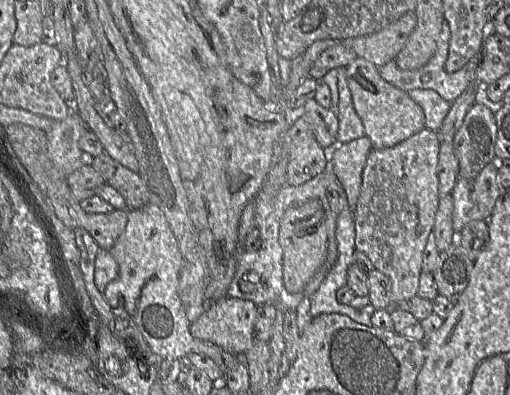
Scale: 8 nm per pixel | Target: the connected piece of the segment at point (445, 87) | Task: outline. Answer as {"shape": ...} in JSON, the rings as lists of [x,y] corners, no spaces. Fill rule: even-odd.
{"shape":[[[444,20],[442,24],[442,30],[438,33],[438,40],[436,44],[436,50],[430,60],[422,67],[415,70],[403,70],[400,69],[394,61],[389,62],[386,65],[379,66],[380,75],[389,83],[394,86],[410,91],[413,89],[433,89],[439,95],[448,102],[453,102],[458,98],[465,90],[471,87],[471,80],[468,69],[470,69],[470,63],[454,73],[447,73],[445,70],[445,62],[448,57],[449,40],[451,31],[448,23]]]}

